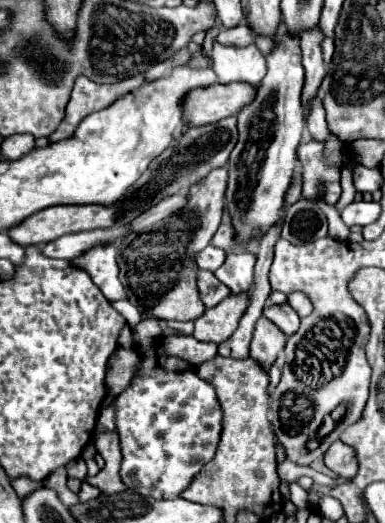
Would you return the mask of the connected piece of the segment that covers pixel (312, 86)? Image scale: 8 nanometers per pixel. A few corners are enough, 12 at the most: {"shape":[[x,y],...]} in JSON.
{"shape":[[317,29],[301,33],[305,85],[301,103],[305,115],[325,77]]}

